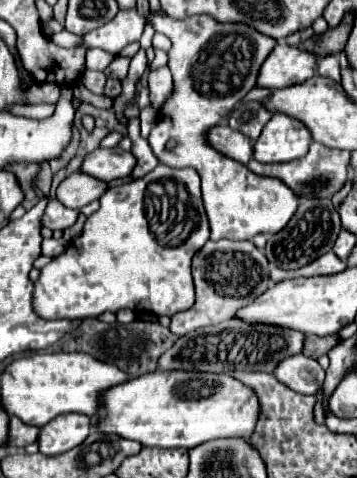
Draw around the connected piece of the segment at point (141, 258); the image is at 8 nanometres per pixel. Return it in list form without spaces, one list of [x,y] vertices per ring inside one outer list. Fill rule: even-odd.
[[[159,163],[145,177],[107,189],[99,203],[99,211],[87,217],[77,241],[41,269],[33,291],[33,311],[43,319],[77,321],[125,307],[157,317],[173,317],[189,309],[195,301],[191,259],[209,241],[197,171]],[[175,183],[185,187],[185,201],[177,201],[171,189]]]

